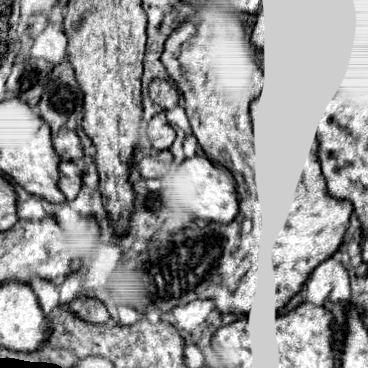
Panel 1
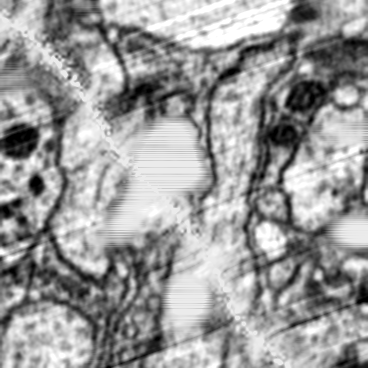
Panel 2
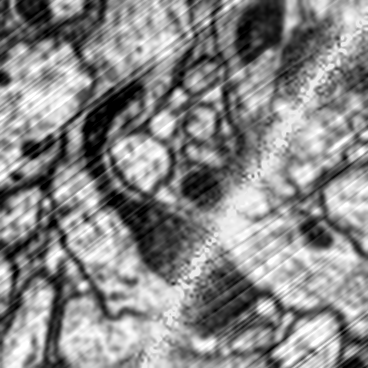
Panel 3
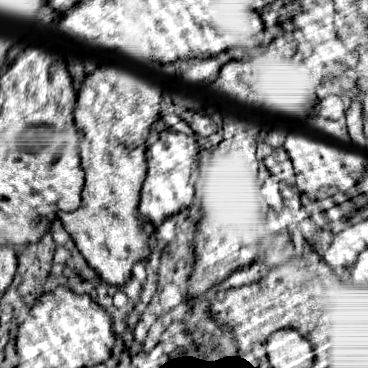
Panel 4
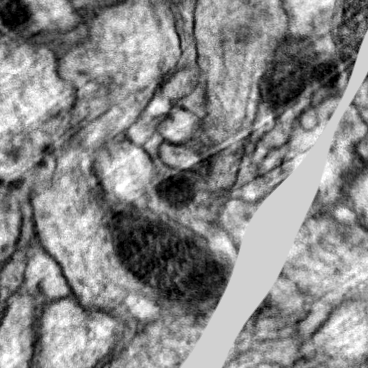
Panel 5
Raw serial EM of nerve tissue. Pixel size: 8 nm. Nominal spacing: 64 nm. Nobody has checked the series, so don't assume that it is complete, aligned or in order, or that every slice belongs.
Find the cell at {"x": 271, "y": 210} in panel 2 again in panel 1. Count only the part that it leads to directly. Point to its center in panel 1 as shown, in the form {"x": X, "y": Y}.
{"x": 71, "y": 175}

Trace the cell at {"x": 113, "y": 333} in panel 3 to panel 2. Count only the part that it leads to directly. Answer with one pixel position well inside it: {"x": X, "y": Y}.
{"x": 43, "y": 341}

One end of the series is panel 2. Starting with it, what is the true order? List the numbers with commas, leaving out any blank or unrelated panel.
2, 4, 1, 5, 3

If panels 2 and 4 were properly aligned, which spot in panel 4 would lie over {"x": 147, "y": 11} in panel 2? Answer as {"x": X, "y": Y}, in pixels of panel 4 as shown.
{"x": 130, "y": 26}

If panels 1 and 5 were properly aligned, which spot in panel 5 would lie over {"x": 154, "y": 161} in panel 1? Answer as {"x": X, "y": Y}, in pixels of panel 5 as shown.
{"x": 178, "y": 152}

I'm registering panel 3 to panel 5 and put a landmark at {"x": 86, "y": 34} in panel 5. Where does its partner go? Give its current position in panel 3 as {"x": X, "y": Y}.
{"x": 104, "y": 30}

